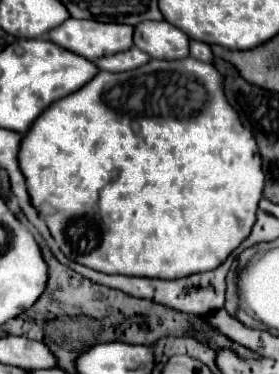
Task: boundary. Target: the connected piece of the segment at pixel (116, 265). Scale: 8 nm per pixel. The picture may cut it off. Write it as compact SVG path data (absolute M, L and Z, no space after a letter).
M191 56L183 60L149 60L147 64L129 72L99 72L89 84L77 92L53 102L29 128L21 140L19 148L19 168L27 180L27 192L31 204L43 212L49 222L47 228L59 244L61 252L91 270L103 274L123 274L123 276L145 276L145 278L181 278L197 272L207 272L225 262L225 258L249 236L255 222L257 204L261 200L263 172L261 158L257 156L257 142L253 134L237 120L237 112L229 108L221 92L221 74L207 62L193 60Z

